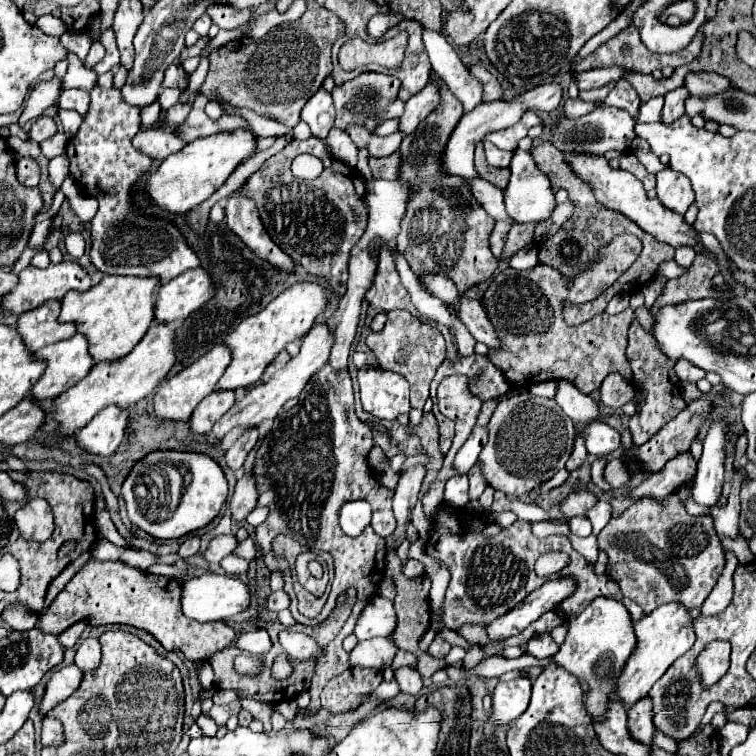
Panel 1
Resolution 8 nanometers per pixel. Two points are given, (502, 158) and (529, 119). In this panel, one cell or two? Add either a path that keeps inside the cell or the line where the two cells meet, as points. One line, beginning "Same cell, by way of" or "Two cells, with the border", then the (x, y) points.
Two cells, with the border (486, 139), (488, 141), (491, 141), (494, 145), (497, 145), (500, 149), (512, 152)

